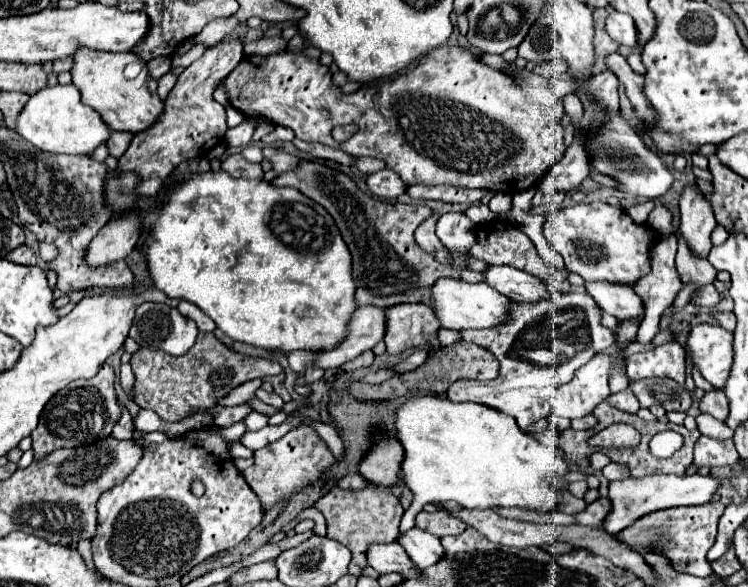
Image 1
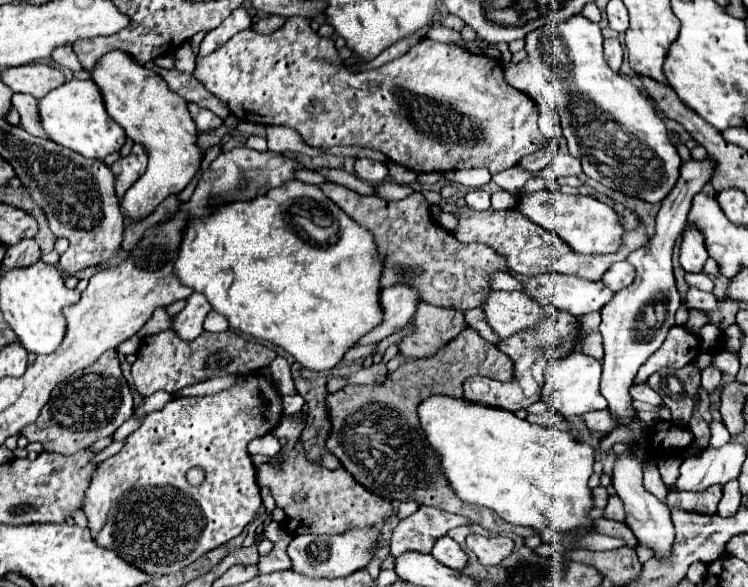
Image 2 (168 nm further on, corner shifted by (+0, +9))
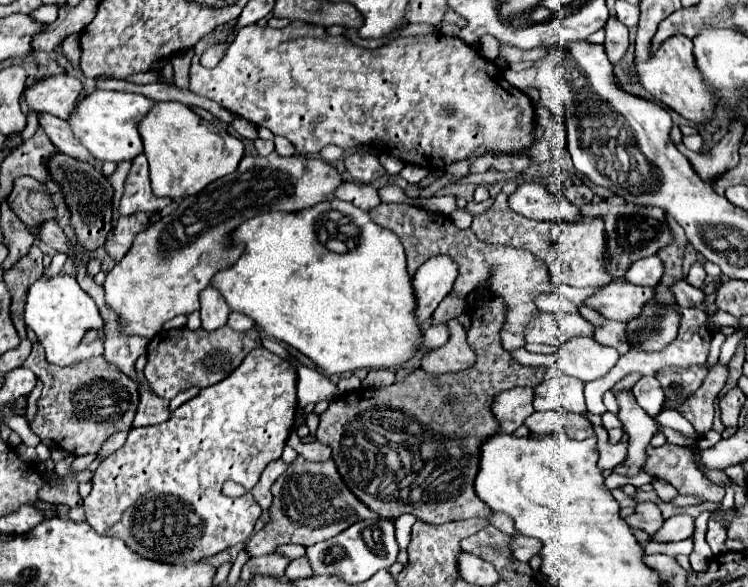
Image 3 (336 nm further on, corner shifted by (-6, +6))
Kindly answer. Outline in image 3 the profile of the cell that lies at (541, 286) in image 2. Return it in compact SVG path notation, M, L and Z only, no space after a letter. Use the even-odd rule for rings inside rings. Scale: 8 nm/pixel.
M608 283L598 287L590 297L584 299L584 305L598 311L606 319L628 321L640 315L642 305L652 297L650 287L638 287L632 283Z

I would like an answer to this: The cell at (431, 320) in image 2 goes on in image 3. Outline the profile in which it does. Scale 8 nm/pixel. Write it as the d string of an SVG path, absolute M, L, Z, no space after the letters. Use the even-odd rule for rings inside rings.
M454 317L446 325L450 331L450 339L438 349L426 351L426 355L422 357L422 369L434 375L468 369L474 365L474 359L476 359L474 351L466 343L464 323L458 317Z

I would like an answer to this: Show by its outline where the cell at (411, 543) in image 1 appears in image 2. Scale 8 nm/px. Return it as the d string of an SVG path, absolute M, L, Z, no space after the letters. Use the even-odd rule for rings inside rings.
M444 536L442 540L436 540L436 544L434 544L434 548L432 548L432 556L440 562L440 564L444 564L444 566L448 566L448 568L452 568L452 570L462 570L462 568L466 568L468 566L468 560L470 560L470 556L468 556L468 552L464 552L462 548L460 548L460 544L458 542L454 542L450 536Z

